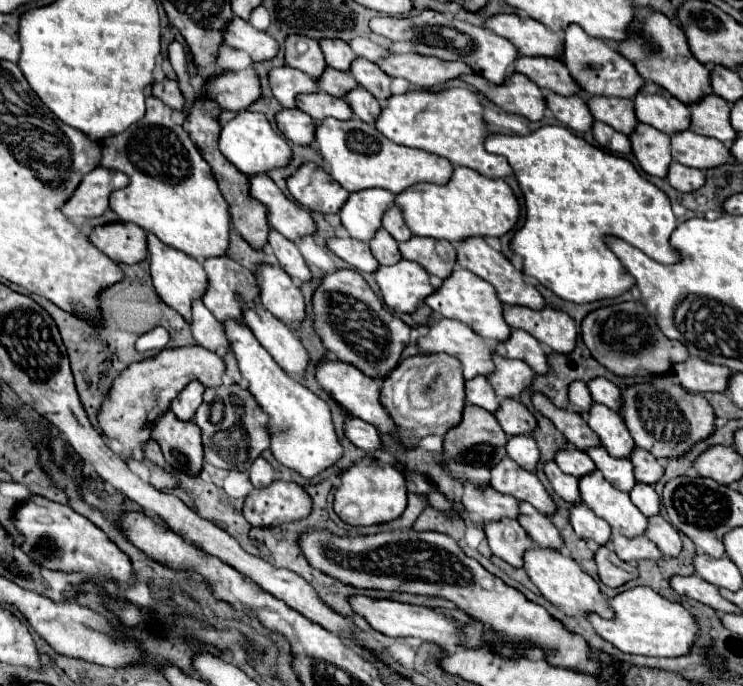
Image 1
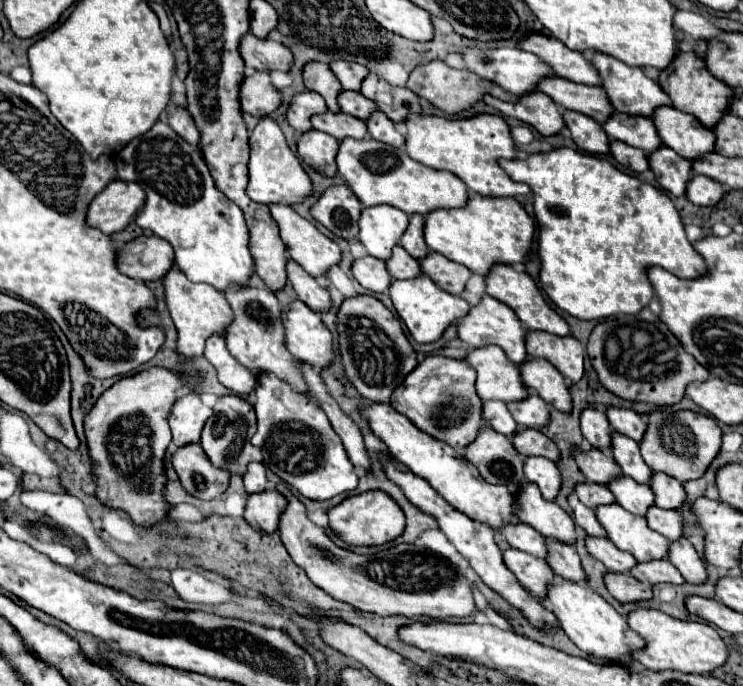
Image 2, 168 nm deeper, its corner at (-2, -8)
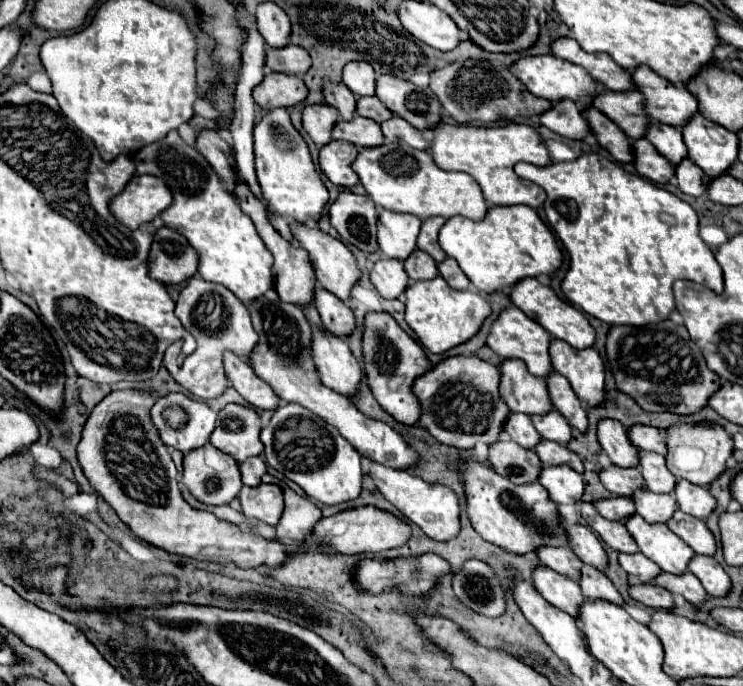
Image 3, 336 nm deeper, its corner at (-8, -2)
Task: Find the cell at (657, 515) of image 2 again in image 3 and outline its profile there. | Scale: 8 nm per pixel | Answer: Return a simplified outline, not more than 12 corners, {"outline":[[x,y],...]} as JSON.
{"outline":[[677,511],[667,527],[699,555],[715,555],[705,521]]}

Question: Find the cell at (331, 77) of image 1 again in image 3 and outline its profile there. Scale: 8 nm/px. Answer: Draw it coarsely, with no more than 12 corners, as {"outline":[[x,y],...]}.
{"outline":[[359,97],[357,115],[383,123],[393,113],[377,97]]}

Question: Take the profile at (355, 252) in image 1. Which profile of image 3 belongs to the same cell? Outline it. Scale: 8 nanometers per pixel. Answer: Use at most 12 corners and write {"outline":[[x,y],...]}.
{"outline":[[381,259],[371,281],[385,299],[409,287],[403,261]]}

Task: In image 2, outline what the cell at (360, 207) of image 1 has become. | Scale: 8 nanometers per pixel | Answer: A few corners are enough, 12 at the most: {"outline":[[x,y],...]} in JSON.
{"outline":[[389,205],[365,207],[359,241],[389,259],[409,217]]}

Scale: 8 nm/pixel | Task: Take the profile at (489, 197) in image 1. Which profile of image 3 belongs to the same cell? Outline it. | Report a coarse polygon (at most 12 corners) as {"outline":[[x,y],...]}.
{"outline":[[533,209],[451,217],[439,245],[483,295],[563,265]]}

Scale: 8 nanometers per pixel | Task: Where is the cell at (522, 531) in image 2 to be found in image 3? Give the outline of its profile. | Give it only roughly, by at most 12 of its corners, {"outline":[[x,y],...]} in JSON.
{"outline":[[543,547],[541,565],[579,581],[583,563],[571,549]]}

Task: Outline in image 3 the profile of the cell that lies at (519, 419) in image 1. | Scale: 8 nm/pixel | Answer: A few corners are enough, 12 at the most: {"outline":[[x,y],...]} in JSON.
{"outline":[[551,441],[539,443],[535,453],[545,467],[567,465],[583,473],[581,459],[567,447]]}

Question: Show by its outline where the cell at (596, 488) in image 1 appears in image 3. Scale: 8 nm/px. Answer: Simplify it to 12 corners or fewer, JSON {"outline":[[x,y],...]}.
{"outline":[[639,515],[627,531],[663,571],[683,575],[695,551],[667,525]]}

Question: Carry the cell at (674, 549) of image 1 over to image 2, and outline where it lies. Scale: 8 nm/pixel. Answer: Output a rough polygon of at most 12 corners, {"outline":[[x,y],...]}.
{"outline":[[687,539],[671,541],[667,559],[685,581],[703,583],[705,563]]}

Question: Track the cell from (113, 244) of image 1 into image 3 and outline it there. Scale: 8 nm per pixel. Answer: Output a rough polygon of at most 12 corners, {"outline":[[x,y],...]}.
{"outline":[[161,227],[149,275],[179,285],[197,273],[199,255],[177,231]]}

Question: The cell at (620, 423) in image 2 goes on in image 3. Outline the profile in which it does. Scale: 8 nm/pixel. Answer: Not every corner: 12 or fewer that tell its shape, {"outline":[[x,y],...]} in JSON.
{"outline":[[647,425],[631,427],[637,449],[667,455],[667,437]]}

